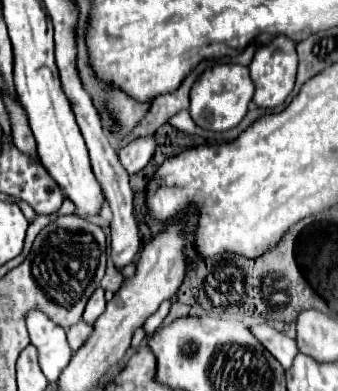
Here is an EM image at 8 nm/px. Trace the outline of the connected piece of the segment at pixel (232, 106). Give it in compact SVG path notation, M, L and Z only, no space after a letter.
M216 63L208 67L194 83L194 89L190 89L190 115L194 123L202 129L228 131L242 121L248 111L248 103L252 101L252 95L254 83L248 75L248 67L236 63Z

